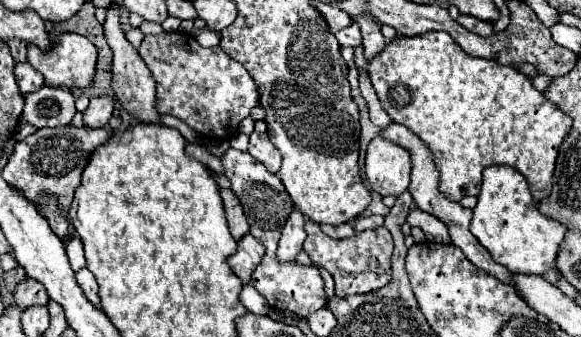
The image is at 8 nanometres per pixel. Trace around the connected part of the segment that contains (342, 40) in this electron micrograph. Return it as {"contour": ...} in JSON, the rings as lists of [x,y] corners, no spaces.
{"contour":[[[352,23],[348,29],[342,29],[336,33],[336,39],[342,47],[360,47],[362,45],[362,35],[360,35],[360,27],[356,23]]]}

